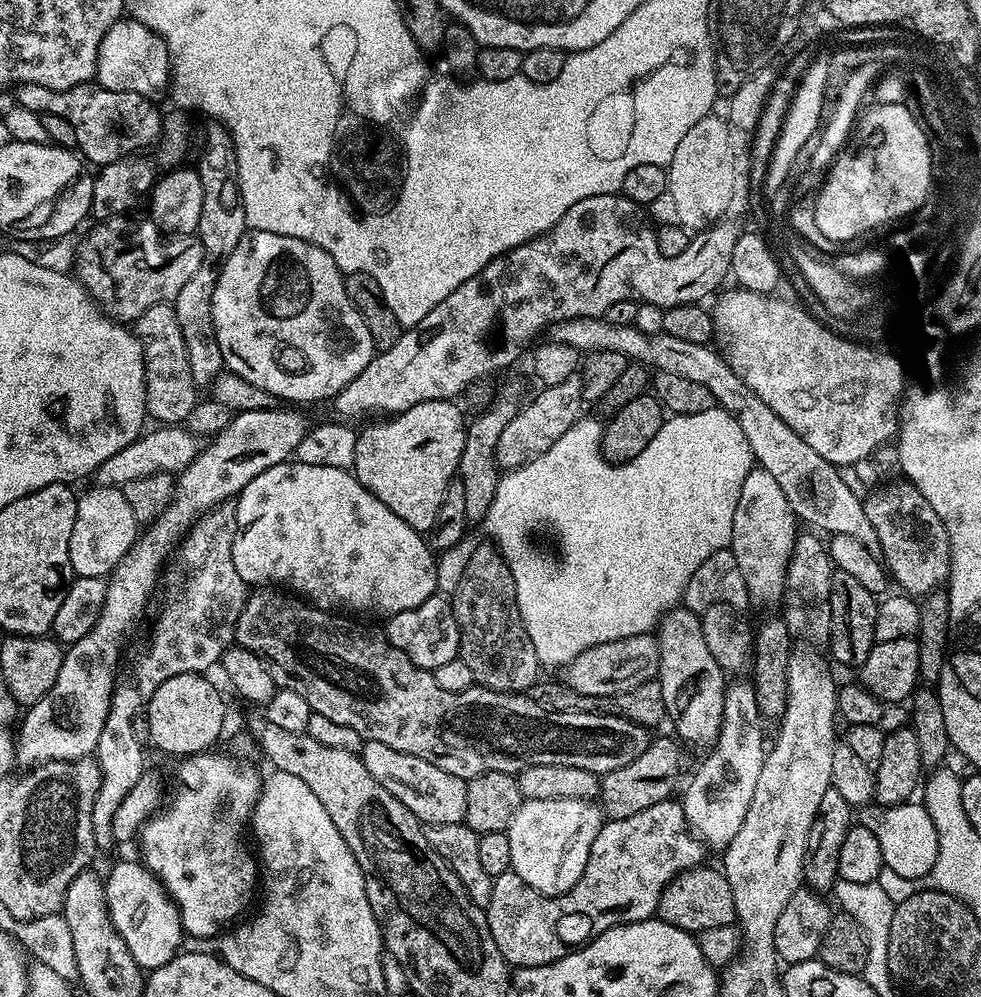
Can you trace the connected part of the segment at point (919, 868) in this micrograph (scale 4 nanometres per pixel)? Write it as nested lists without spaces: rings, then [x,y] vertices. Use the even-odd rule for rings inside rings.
[[[911,800],[887,806],[863,805],[855,811],[854,820],[878,839],[886,868],[916,880],[924,878],[932,868],[938,852],[937,832],[923,803]]]

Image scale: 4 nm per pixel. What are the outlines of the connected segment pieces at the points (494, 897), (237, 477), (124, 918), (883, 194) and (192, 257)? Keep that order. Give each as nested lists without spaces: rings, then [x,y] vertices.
[[[669,798],[630,818],[608,820],[601,828],[582,878],[565,896],[542,896],[514,871],[495,877],[486,909],[490,934],[509,965],[533,968],[554,962],[619,924],[656,916],[662,890],[674,877],[703,865],[706,848],[692,832],[683,806]]]
[[[288,406],[236,412],[229,424],[201,447],[194,462],[190,462],[190,466],[186,466],[184,471],[179,473],[176,492],[166,506],[166,510],[162,510],[160,517],[153,520],[137,535],[132,549],[125,554],[122,562],[118,562],[118,566],[107,577],[106,602],[102,606],[102,614],[98,614],[98,622],[94,622],[90,634],[78,638],[78,642],[67,645],[62,670],[58,670],[58,678],[54,678],[54,686],[50,686],[47,694],[25,711],[28,713],[25,714],[24,721],[22,721],[23,716],[19,721],[19,724],[21,723],[20,733],[17,731],[14,736],[16,747],[14,760],[21,769],[31,770],[46,764],[83,760],[95,753],[98,746],[98,734],[102,732],[104,719],[110,706],[114,683],[112,671],[115,670],[116,663],[120,660],[120,647],[123,646],[124,639],[135,630],[136,623],[143,618],[152,591],[155,588],[157,591],[158,581],[161,579],[166,561],[171,557],[176,545],[184,539],[188,529],[204,513],[216,507],[217,504],[231,501],[239,496],[244,487],[254,482],[258,474],[262,474],[262,470],[270,470],[270,466],[278,466],[293,459],[298,442],[302,442],[302,438],[308,433],[310,427],[310,421],[300,412],[303,411],[293,410]]]
[[[120,860],[112,869],[109,870],[108,876],[104,880],[104,898],[108,907],[108,914],[122,942],[126,942],[126,950],[134,958],[134,962],[141,970],[151,970],[166,966],[181,951],[180,936],[182,929],[180,927],[180,912],[176,909],[176,903],[172,897],[164,891],[164,885],[144,867],[143,863],[132,860]]]
[[[878,103],[871,107],[859,113],[848,143],[832,160],[822,180],[824,185],[814,196],[815,221],[828,239],[856,240],[871,228],[880,228],[891,220],[900,222],[903,213],[912,216],[919,210],[927,198],[926,190],[934,187],[934,148],[911,107]]]
[[[124,216],[99,221],[76,252],[74,275],[96,301],[105,316],[121,322],[134,322],[150,306],[175,301],[178,290],[202,266],[204,251],[199,235],[162,235],[151,219],[135,224]]]

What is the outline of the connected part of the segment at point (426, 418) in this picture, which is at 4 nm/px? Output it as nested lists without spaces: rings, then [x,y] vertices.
[[[431,400],[422,402],[405,412],[397,412],[385,424],[372,424],[365,432],[361,431],[356,438],[354,462],[352,468],[357,482],[378,502],[382,502],[402,522],[406,522],[415,532],[427,534],[434,526],[434,518],[438,518],[438,506],[442,506],[442,494],[446,494],[446,486],[457,475],[462,458],[466,416],[460,413],[459,403],[451,400]]]

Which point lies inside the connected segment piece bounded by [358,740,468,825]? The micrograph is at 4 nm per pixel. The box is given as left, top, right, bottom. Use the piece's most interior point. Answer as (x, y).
(435, 797)

